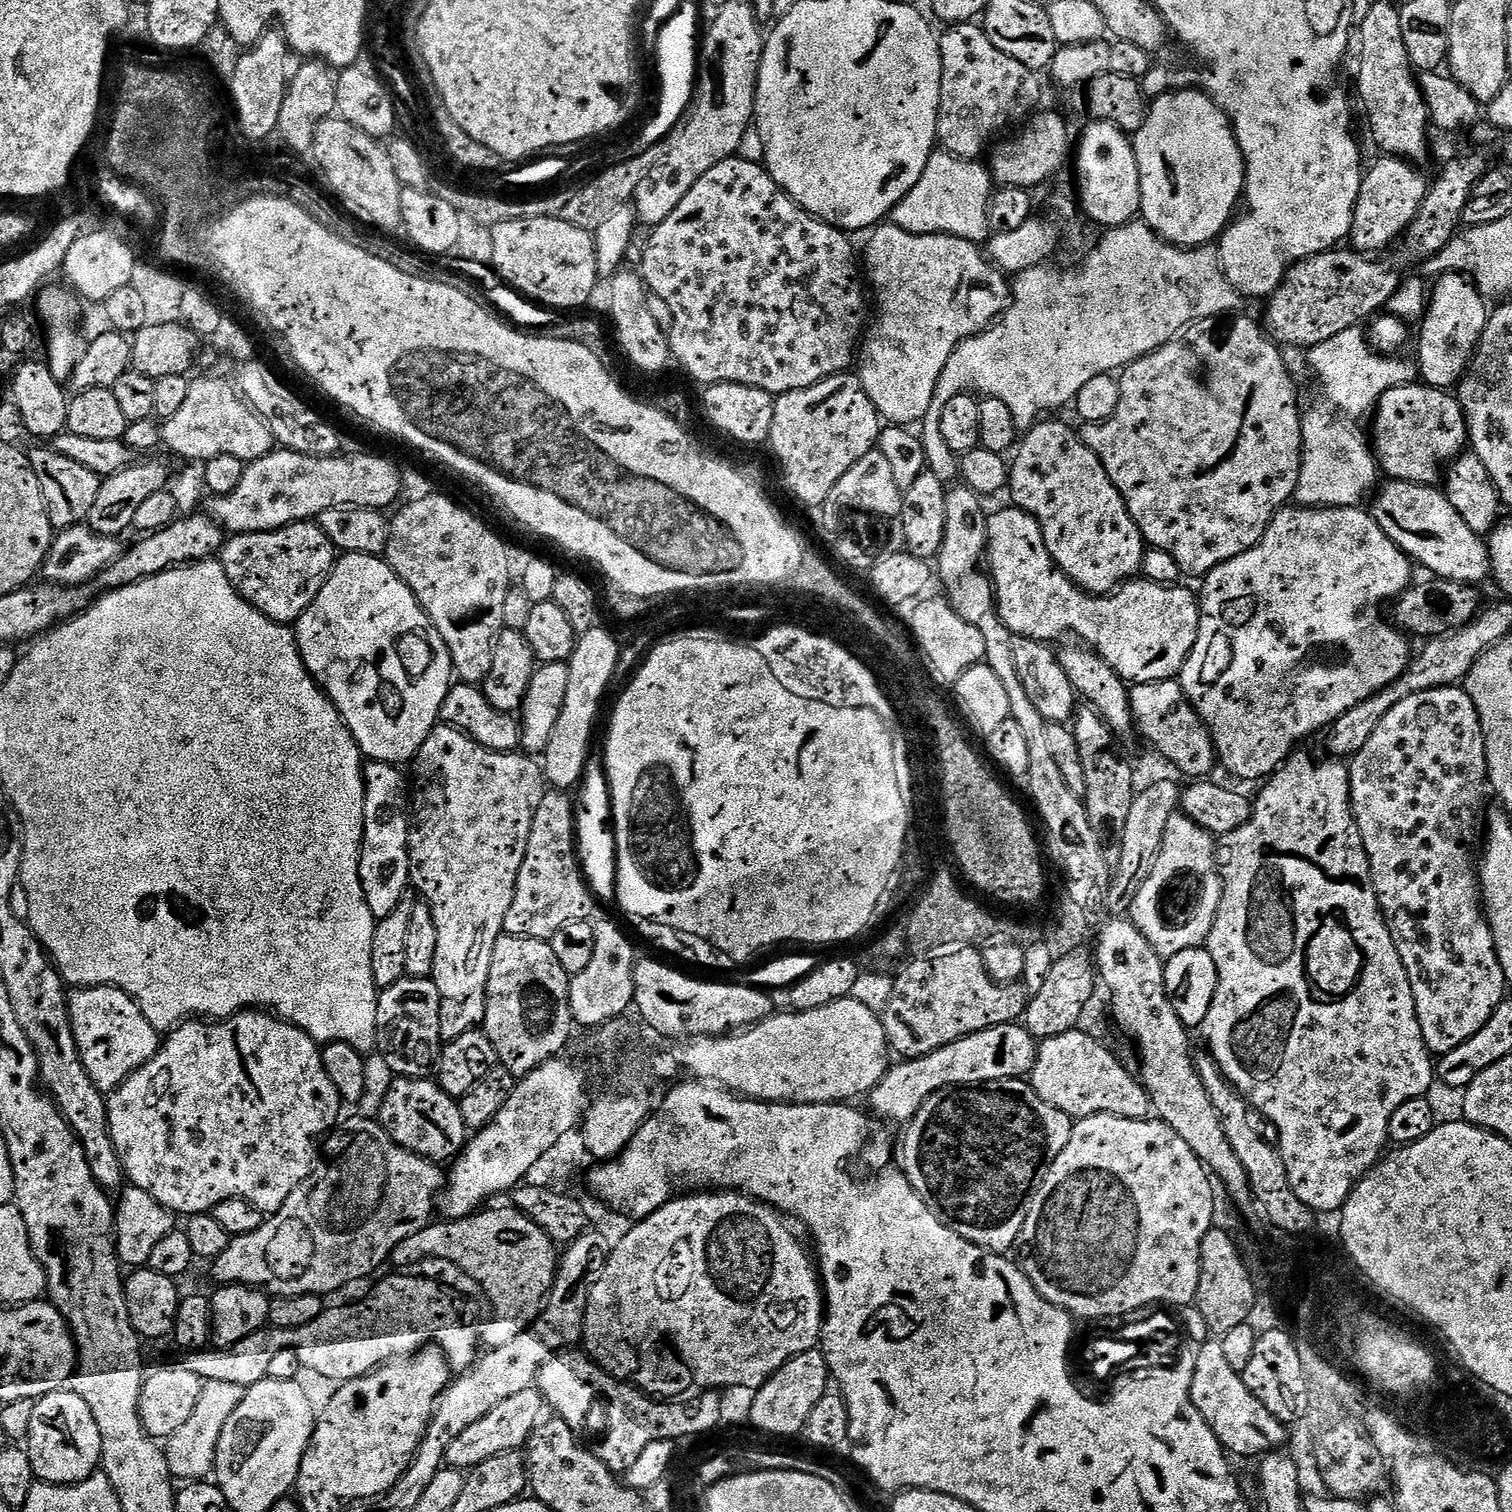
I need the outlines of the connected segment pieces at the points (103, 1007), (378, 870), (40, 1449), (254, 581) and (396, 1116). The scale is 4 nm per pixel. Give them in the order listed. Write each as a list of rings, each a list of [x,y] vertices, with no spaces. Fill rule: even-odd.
[[[111,984],[76,986],[67,993],[66,1003],[78,1054],[82,1058],[82,1066],[86,1074],[90,1074],[90,1082],[94,1082],[94,1086],[98,1086],[98,1090],[102,1093],[107,1094],[115,1090],[131,1072],[141,1068],[160,1048],[161,1033],[148,1021],[133,996],[126,994],[120,988],[113,988]]]
[[[385,760],[365,763],[364,770],[364,841],[360,847],[360,881],[366,902],[377,920],[386,918],[405,899],[409,891],[410,854],[408,853],[408,833],[410,831],[410,784],[404,781],[399,767]]]
[[[57,1390],[36,1400],[26,1447],[33,1477],[45,1484],[80,1484],[97,1475],[102,1464],[98,1422],[74,1390]]]
[[[304,532],[297,534],[296,549],[289,554],[288,560],[284,556],[276,560],[272,552],[260,552],[257,556],[251,556],[248,553],[248,540],[247,535],[233,535],[219,553],[218,559],[223,564],[229,580],[236,587],[237,592],[265,616],[275,620],[277,624],[295,625],[312,601],[312,596],[309,595],[308,588],[304,585],[304,575],[308,572],[307,566],[304,565],[304,559],[308,556],[307,534]]]
[[[428,1078],[428,1080],[394,1081],[389,1086],[384,1101],[380,1104],[378,1119],[381,1126],[388,1131],[390,1138],[394,1138],[394,1142],[400,1149],[405,1148],[433,1162],[448,1159],[448,1161],[451,1161],[470,1139],[470,1129],[464,1124],[457,1097],[446,1094],[446,1090],[442,1090],[435,1079],[432,1078]]]

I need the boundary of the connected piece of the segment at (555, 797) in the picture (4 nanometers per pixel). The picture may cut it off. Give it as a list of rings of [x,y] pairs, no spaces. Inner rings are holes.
[[[545,791],[534,814],[534,826],[530,826],[530,842],[526,846],[522,870],[518,870],[514,902],[506,914],[504,932],[507,935],[551,941],[558,930],[581,919],[583,912],[580,911],[584,904],[580,895],[585,885],[582,883],[582,861],[576,839],[576,809],[573,797],[571,800],[564,792]]]

